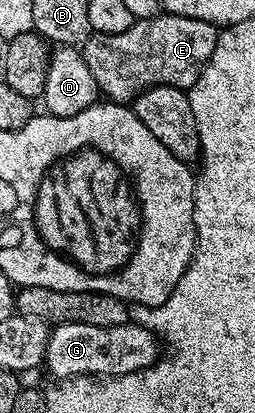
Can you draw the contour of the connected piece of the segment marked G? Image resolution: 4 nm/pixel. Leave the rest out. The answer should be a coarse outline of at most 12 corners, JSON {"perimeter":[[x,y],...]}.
{"perimeter":[[135,321],[55,324],[44,363],[60,381],[125,375],[162,351]]}

